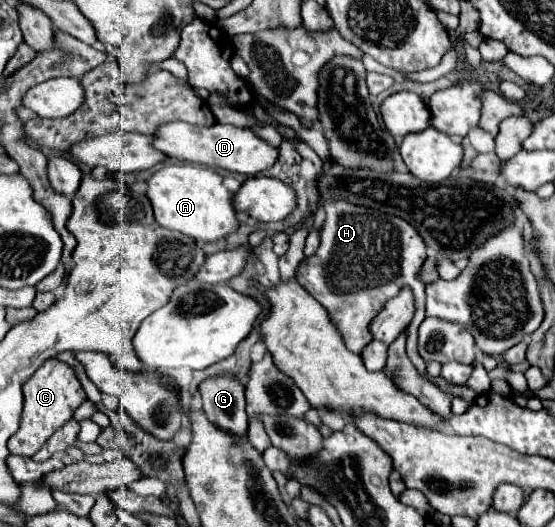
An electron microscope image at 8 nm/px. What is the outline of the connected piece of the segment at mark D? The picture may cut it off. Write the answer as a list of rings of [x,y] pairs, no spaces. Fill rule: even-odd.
[[[172,122],[172,124],[162,124],[154,136],[152,136],[152,146],[166,156],[190,162],[190,164],[200,164],[208,168],[224,168],[230,172],[240,172],[246,176],[254,176],[266,168],[270,168],[276,158],[278,158],[278,148],[266,144],[264,140],[256,138],[250,130],[238,128],[232,124],[214,124],[214,126],[192,126],[188,122]]]

